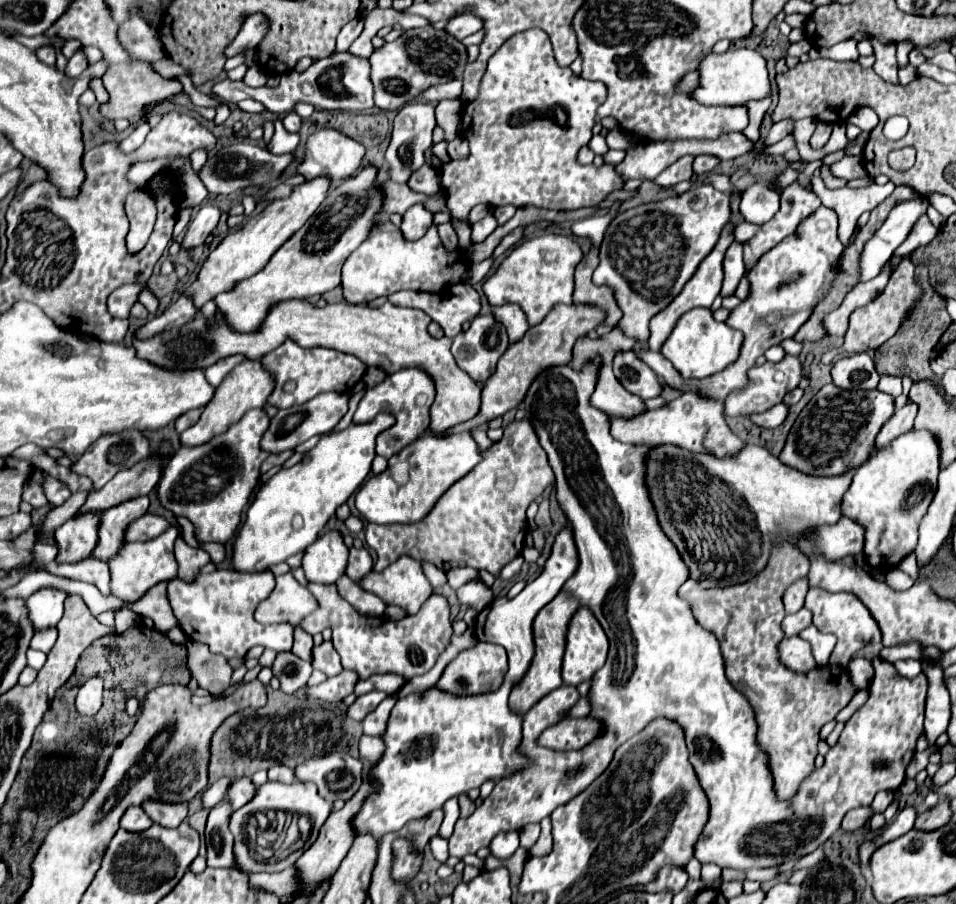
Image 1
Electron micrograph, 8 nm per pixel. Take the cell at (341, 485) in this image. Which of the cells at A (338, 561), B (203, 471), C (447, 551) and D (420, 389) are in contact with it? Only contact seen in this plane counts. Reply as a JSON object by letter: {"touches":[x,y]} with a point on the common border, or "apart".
{"A":{"touches":[314,541]},"B":{"touches":[240,524]},"C":"apart","D":{"touches":[383,431]}}

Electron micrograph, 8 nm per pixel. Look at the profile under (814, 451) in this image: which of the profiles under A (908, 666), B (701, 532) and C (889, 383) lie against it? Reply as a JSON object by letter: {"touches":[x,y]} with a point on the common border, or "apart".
{"A":"apart","B":{"touches":[812,474]},"C":{"touches":[885,392]}}

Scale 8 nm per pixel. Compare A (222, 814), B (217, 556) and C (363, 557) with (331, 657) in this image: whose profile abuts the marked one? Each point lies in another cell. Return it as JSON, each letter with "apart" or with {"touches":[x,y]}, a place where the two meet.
{"A":"apart","B":"apart","C":"apart"}

